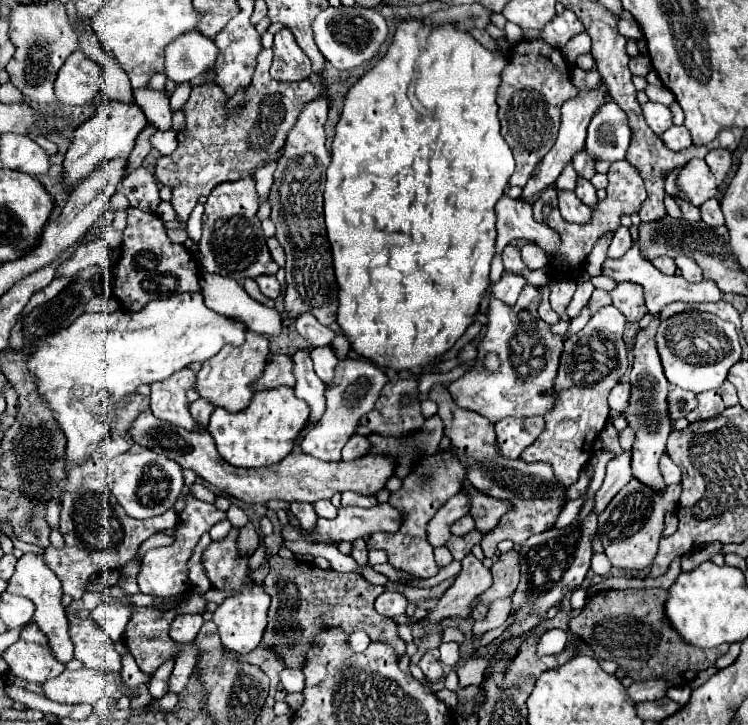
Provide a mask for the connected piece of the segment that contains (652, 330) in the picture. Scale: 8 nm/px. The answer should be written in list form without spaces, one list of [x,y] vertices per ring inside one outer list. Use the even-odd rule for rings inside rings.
[[[658,315],[652,317],[650,325],[646,329],[642,329],[636,337],[636,345],[634,345],[634,367],[630,371],[630,383],[632,383],[632,397],[630,397],[630,405],[628,405],[628,411],[626,411],[626,417],[628,417],[628,423],[630,427],[636,429],[636,441],[634,441],[634,447],[632,447],[632,471],[634,471],[634,477],[654,489],[656,493],[664,493],[666,491],[666,483],[660,475],[660,469],[658,469],[658,461],[660,457],[664,455],[666,451],[666,439],[670,435],[670,419],[666,417],[666,395],[670,391],[670,383],[668,379],[664,377],[664,371],[662,371],[662,361],[660,361],[660,355],[658,355],[658,349],[656,349],[656,331],[660,327],[660,319]]]

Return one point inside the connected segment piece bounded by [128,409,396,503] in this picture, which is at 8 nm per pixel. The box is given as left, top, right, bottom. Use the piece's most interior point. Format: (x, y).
(299, 477)

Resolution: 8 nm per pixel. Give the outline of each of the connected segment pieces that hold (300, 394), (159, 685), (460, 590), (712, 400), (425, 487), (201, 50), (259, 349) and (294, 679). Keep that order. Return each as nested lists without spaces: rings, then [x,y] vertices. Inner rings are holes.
[[[300,347],[292,355],[292,361],[294,361],[294,375],[296,375],[294,393],[298,399],[304,399],[312,407],[310,423],[314,423],[314,419],[320,419],[320,415],[322,415],[326,387],[312,369],[312,359],[310,359],[308,347]]]
[[[174,659],[162,663],[162,665],[158,667],[158,671],[154,673],[152,681],[148,683],[148,691],[150,691],[150,695],[152,695],[154,699],[160,699],[160,697],[166,695],[166,689],[168,689],[168,677],[170,677],[172,669],[174,669]]]
[[[472,553],[462,559],[462,571],[452,587],[442,595],[438,605],[422,621],[422,627],[430,627],[444,617],[462,617],[470,613],[470,603],[492,585],[492,573]]]
[[[706,391],[706,393],[700,393],[698,395],[698,411],[690,413],[686,419],[690,423],[696,423],[696,421],[706,421],[706,419],[714,419],[718,417],[726,407],[722,403],[722,397],[720,397],[720,391]]]
[[[450,449],[448,453],[436,453],[434,457],[424,459],[420,465],[416,465],[416,469],[404,479],[402,489],[394,491],[390,495],[390,503],[394,503],[394,507],[402,507],[402,511],[406,513],[404,525],[398,533],[394,535],[386,535],[386,533],[374,533],[372,539],[368,541],[368,549],[382,549],[388,553],[388,563],[404,573],[410,573],[414,577],[434,577],[440,569],[434,561],[434,549],[430,547],[428,539],[426,539],[426,525],[430,521],[430,517],[434,517],[434,513],[450,499],[454,497],[466,475],[464,475],[464,467],[458,461],[458,457],[454,455],[454,449]]]
[[[192,29],[174,39],[166,51],[166,75],[176,83],[186,83],[208,69],[218,57],[218,47],[212,39]]]
[[[248,331],[246,333],[246,343],[242,347],[224,347],[218,351],[218,355],[210,357],[206,363],[202,363],[202,369],[196,375],[194,389],[198,395],[214,405],[214,409],[222,407],[226,411],[242,411],[250,399],[252,399],[252,389],[250,383],[262,375],[268,359],[268,339]]]
[[[286,667],[280,673],[280,681],[282,681],[286,693],[296,693],[296,691],[304,689],[304,675],[298,667]]]

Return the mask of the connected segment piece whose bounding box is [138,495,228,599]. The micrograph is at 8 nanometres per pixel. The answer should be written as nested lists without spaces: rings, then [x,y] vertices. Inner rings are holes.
[[[188,495],[188,501],[186,501],[186,509],[184,513],[180,515],[180,523],[178,527],[184,527],[182,533],[180,533],[180,539],[170,545],[170,547],[158,547],[158,549],[150,549],[146,555],[144,555],[144,561],[142,561],[142,569],[138,573],[138,587],[140,587],[140,593],[146,593],[146,595],[152,595],[156,599],[168,599],[168,597],[182,597],[190,591],[190,579],[188,579],[188,559],[194,551],[194,547],[200,539],[200,535],[205,532],[209,532],[210,529],[219,521],[228,519],[226,517],[226,511],[220,511],[216,509],[214,505],[210,503],[204,503],[204,501],[198,501],[196,497]]]

